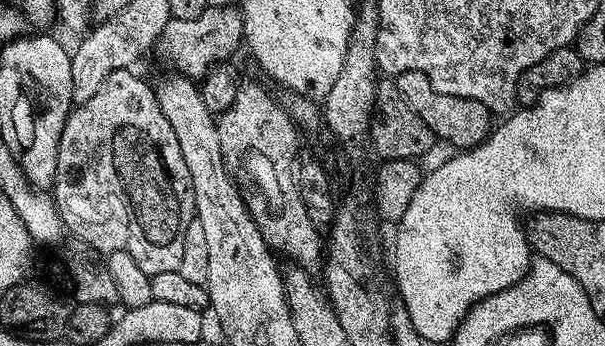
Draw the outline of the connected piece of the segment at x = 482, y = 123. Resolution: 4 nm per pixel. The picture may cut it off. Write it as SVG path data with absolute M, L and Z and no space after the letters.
M419 71L400 73L396 76L396 82L412 113L416 113L416 117L420 117L420 121L424 121L424 125L428 125L428 129L432 129L434 136L441 142L443 139L444 142L451 143L454 149L469 149L478 147L490 136L492 113L484 105L480 105L480 101L440 93L434 88L432 81L428 81L428 77Z

